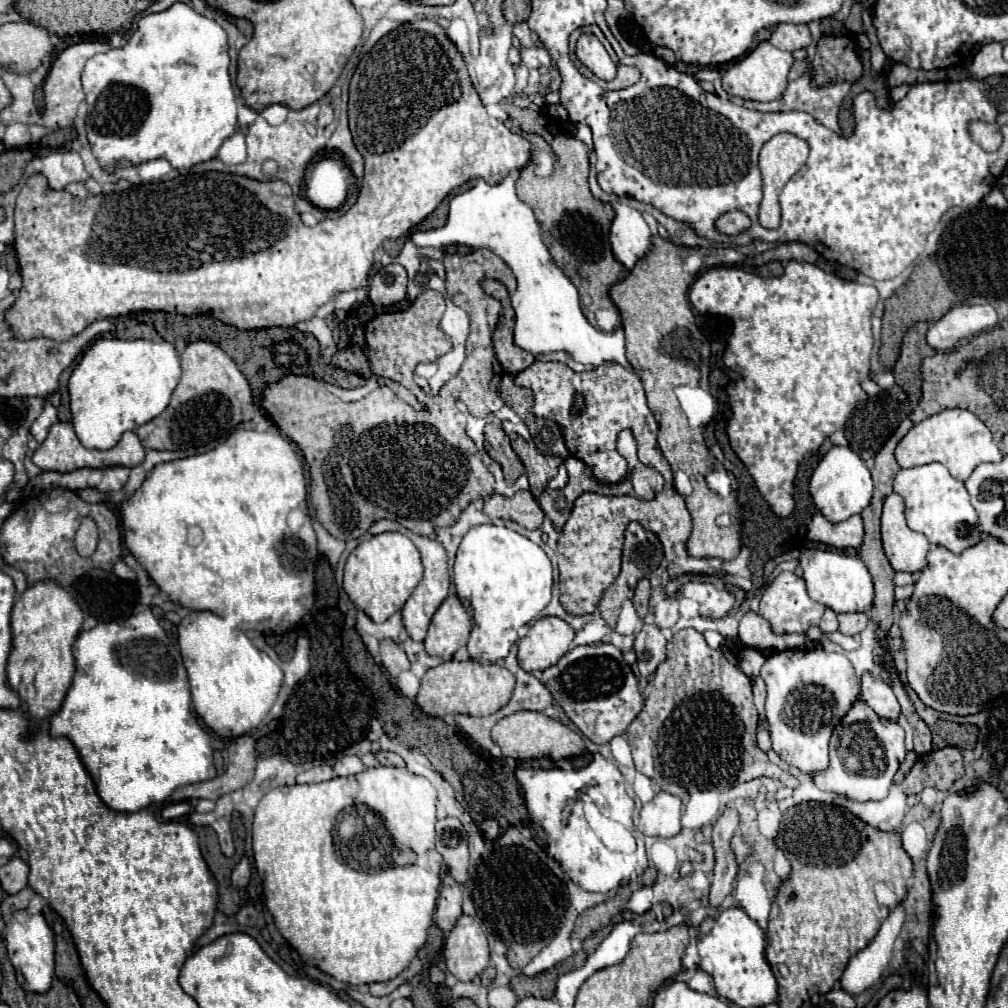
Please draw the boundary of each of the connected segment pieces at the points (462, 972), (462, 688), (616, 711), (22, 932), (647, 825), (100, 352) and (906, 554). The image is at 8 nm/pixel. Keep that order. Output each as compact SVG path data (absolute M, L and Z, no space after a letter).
M463 894L463 916L447 934L443 956L447 970L461 982L471 982L489 964L489 944L481 926L469 918L476 917L471 894Z
M449 660L425 672L415 702L429 716L445 716L451 712L469 716L489 716L509 702L513 688L515 676L503 666L479 664L473 660Z
M613 644L575 646L555 666L543 670L541 682L565 708L571 722L595 744L607 744L613 736L623 734L643 706L637 678Z
M25 910L15 912L13 920L5 928L5 944L19 986L25 992L39 992L39 994L47 992L51 988L55 970L55 940L45 918L41 914L27 914Z
M659 792L641 808L637 826L647 836L675 836L681 830L681 800L673 794Z
M99 338L93 342L81 362L75 366L69 378L69 408L71 408L71 424L75 428L77 438L85 448L109 450L113 448L123 432L137 430L141 424L157 418L169 404L169 398L181 378L179 354L173 344L165 340L107 340Z
M889 494L881 516L883 550L895 572L921 572L927 566L929 540L907 526L903 512L903 498Z

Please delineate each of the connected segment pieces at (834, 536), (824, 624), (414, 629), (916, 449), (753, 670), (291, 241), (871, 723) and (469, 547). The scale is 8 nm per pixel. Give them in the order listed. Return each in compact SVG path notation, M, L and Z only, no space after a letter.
M815 512L813 522L809 524L809 540L817 540L835 548L859 548L861 546L861 538L863 538L863 520L859 514L843 520L843 522L829 522L821 512Z
M827 608L825 614L823 614L823 620L821 620L819 628L821 628L823 632L835 632L835 630L839 628L839 624L837 624L837 614Z
M377 520L377 522L369 528L369 532L371 532L371 534L401 532L401 534L409 536L409 538L413 540L413 544L415 544L415 546L419 548L419 552L421 552L421 560L423 560L425 572L423 572L421 582L417 584L417 588L413 590L413 594L411 594L409 600L405 602L405 606L403 606L403 610L401 610L401 620L403 620L403 626L405 626L407 634L409 634L415 642L423 642L423 640L425 640L425 634L427 634L427 628L429 628L429 622L431 622L435 610L439 608L439 604L441 604L441 602L447 598L447 594L449 594L451 576L449 576L449 568L447 568L447 552L445 552L445 548L443 548L439 542L435 542L435 540L427 538L427 536L413 534L411 530L407 530L405 526L401 526L401 524L395 522L395 520Z
M953 408L953 410L943 410L935 416L925 418L923 422L915 424L905 434L905 438L897 444L895 458L901 468L941 462L943 466L949 468L953 478L965 482L981 462L1001 462L1003 454L997 448L997 444L993 442L989 428L973 412Z
M745 648L745 650L739 654L739 666L741 666L741 670L743 670L749 678L759 676L759 670L761 670L763 662L765 662L765 656L763 656L763 652L759 652L759 650Z
M415 20L409 24L403 24L389 32L385 38L381 38L369 54L365 54L351 78L349 88L349 128L355 140L357 150L365 158L365 178L359 192L357 202L351 206L351 210L339 218L327 218L321 220L317 226L309 228L301 222L299 212L293 206L291 194L281 194L281 180L269 180L259 182L251 178L243 178L237 174L223 174L223 172L203 172L203 174L187 174L177 176L169 182L159 184L131 184L127 180L119 180L111 194L99 194L99 196L87 196L85 200L79 200L77 196L69 194L67 190L53 190L47 184L47 178L43 174L33 174L27 178L25 186L21 188L17 196L15 206L15 240L13 248L19 254L19 268L23 276L23 288L19 292L19 298L15 300L13 308L7 312L7 324L19 338L53 338L53 340L69 340L85 326L89 326L95 320L101 318L115 318L131 312L143 312L143 310L161 310L161 312L175 312L191 316L195 312L209 312L239 330L255 330L255 328L269 328L269 326L283 326L291 328L301 320L309 320L315 316L317 308L329 302L335 294L343 290L355 290L361 286L367 286L369 270L373 264L373 252L383 244L387 238L401 238L407 236L407 232L417 226L423 218L427 218L441 200L455 188L459 188L463 182L471 178L483 178L487 184L499 184L507 174L513 170L521 170L531 160L531 144L519 136L513 134L501 120L491 118L487 110L481 104L481 98L477 90L473 88L465 62L461 54L457 52L455 44L447 38L443 28L433 20Z
M857 700L853 710L839 722L831 738L831 764L825 774L813 778L815 786L827 792L835 792L853 802L881 800L889 794L893 776L903 762L905 750L905 732L897 722L879 718L865 702Z
M495 524L473 526L457 550L453 584L473 620L467 640L469 656L473 660L495 662L509 654L517 642L519 628L535 620L549 604L553 586L551 560L541 546L511 528Z

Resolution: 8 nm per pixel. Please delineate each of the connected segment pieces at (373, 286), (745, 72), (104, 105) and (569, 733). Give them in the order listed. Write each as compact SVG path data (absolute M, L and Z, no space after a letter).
M401 264L383 266L369 282L369 300L375 306L391 306L405 298L407 272Z
M761 42L753 52L749 52L743 60L735 62L723 74L723 88L729 96L737 96L743 100L757 100L757 102L773 102L781 98L787 88L787 74L793 66L791 52L779 50L769 42Z
M173 4L169 10L141 18L137 32L127 46L89 58L83 70L87 96L87 138L101 168L113 174L121 160L137 166L165 158L177 170L215 158L219 146L237 130L237 102L231 88L229 36L215 22L197 14L187 4Z
M521 710L521 712L515 712L515 714L499 720L493 728L493 742L503 750L505 756L511 756L517 760L527 760L528 758L572 759L573 756L579 756L585 750L585 742L575 730L545 716L543 712L531 712L531 710Z

